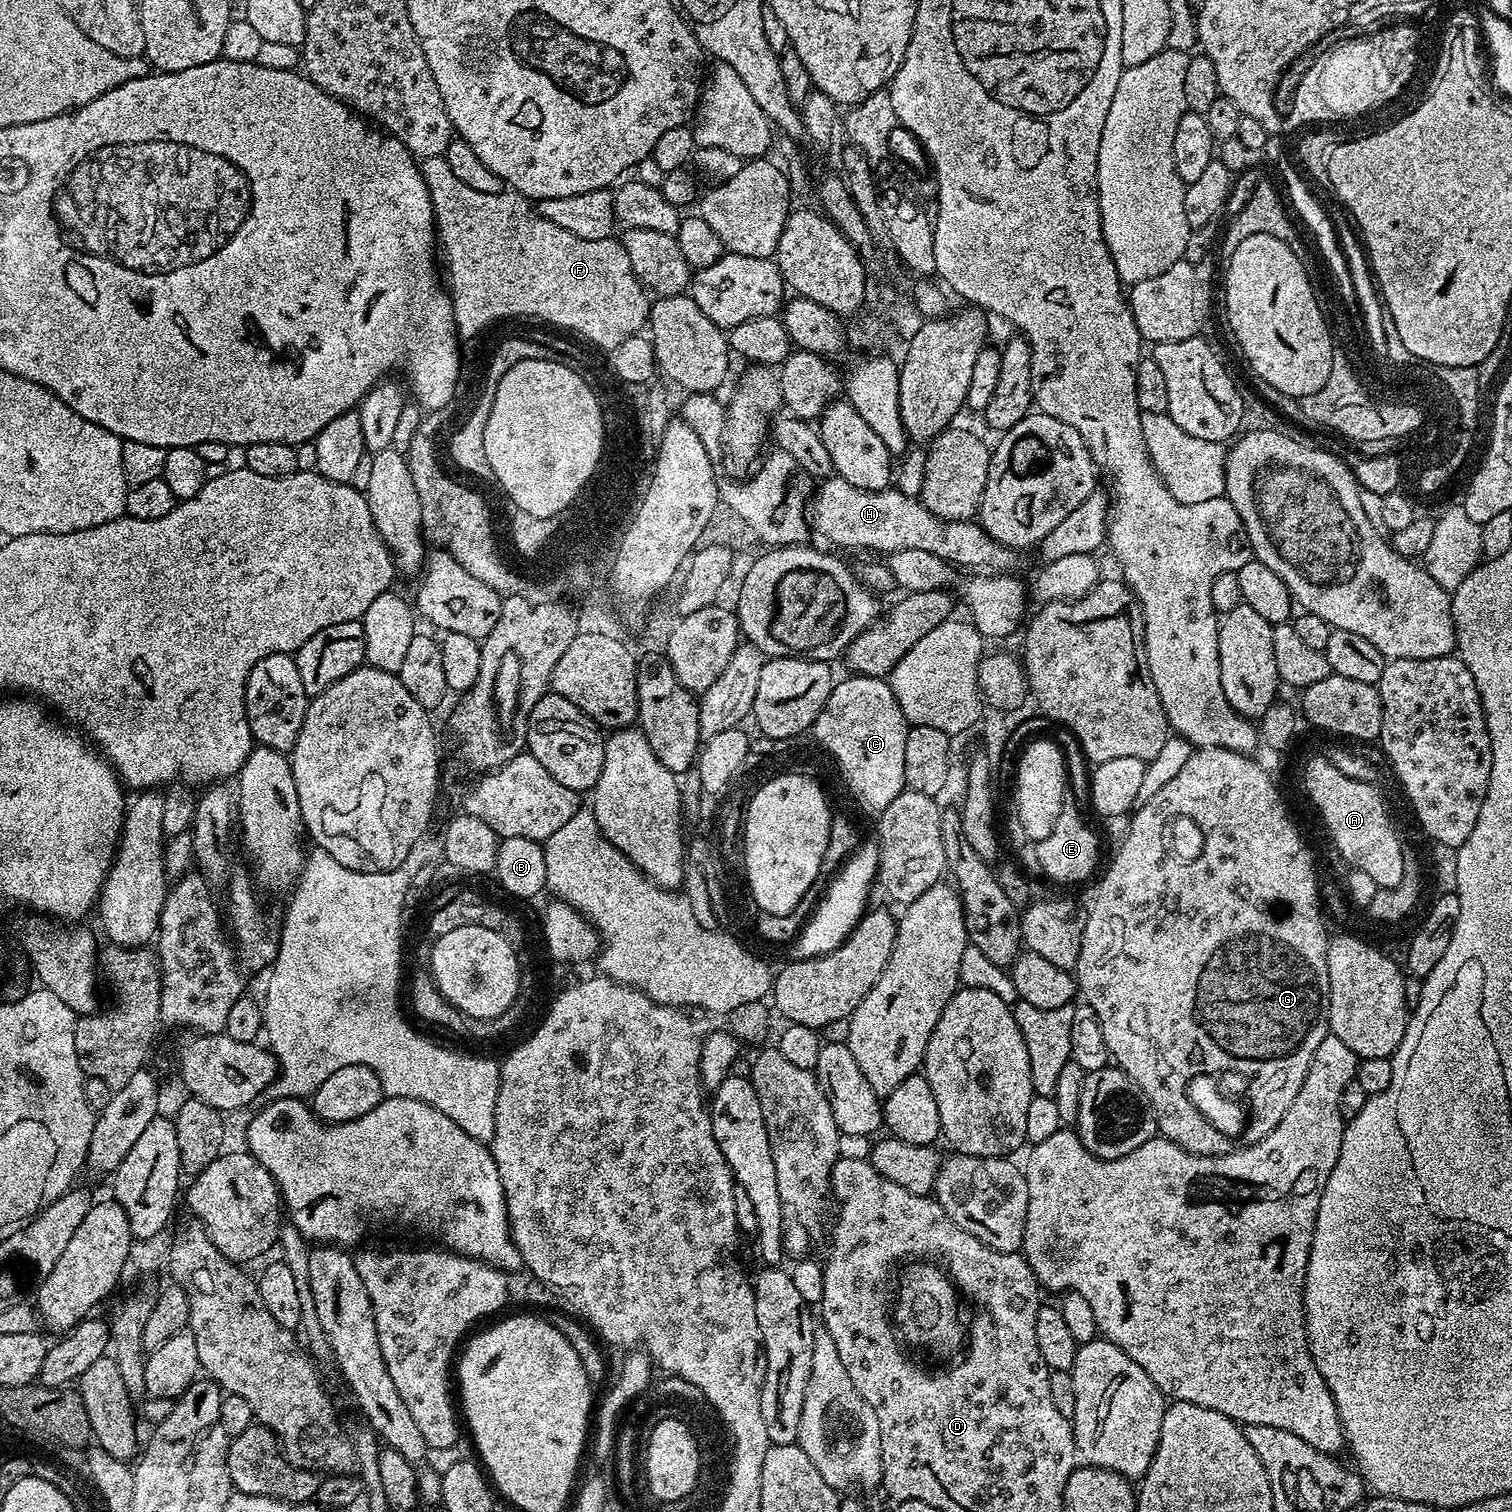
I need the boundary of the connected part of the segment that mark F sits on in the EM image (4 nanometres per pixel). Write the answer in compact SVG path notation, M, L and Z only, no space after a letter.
M443 156L421 161L420 172L431 196L437 237L447 253L448 272L452 278L452 316L461 341L476 337L498 320L538 318L576 332L605 352L611 352L647 325L651 315L650 298L633 273L629 255L619 239L612 236L584 239L568 228L542 218L520 192L505 190L487 194L473 190L454 176L454 170Z

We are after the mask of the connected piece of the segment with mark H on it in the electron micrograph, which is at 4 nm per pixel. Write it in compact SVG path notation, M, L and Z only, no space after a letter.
M831 476L815 491L810 508L813 529L815 526L828 541L838 546L866 548L886 556L899 550L925 550L955 567L987 570L992 574L1007 573L1015 566L1017 549L990 538L980 523L939 520L917 497L894 489L889 486L882 491L861 490L841 476Z

